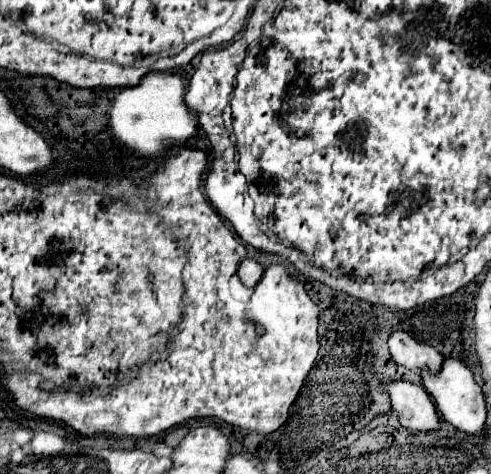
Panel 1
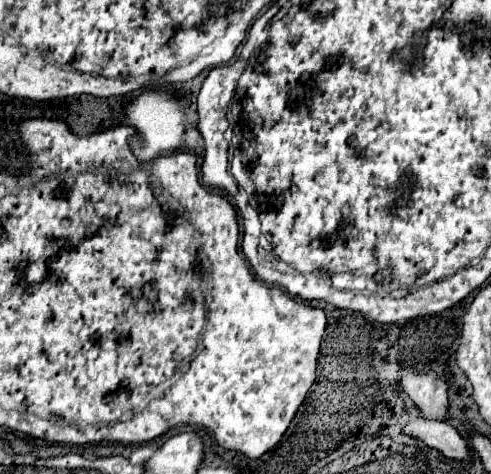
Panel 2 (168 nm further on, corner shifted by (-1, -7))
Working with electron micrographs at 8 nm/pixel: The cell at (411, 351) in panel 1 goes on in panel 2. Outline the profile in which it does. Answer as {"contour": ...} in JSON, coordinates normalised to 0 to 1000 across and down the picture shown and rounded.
{"contour":[[[884,785],[872,789],[823,789],[815,806],[819,823],[847,852],[851,869],[868,878],[868,886],[912,890],[912,835],[908,806],[896,802]]]}

